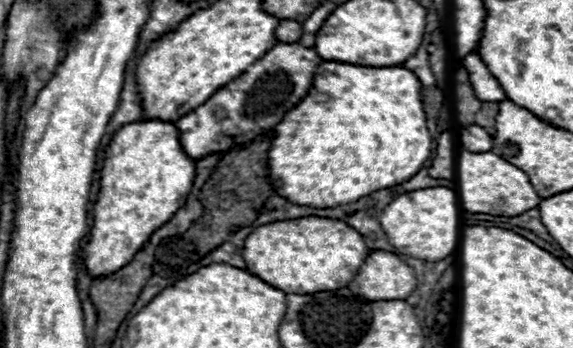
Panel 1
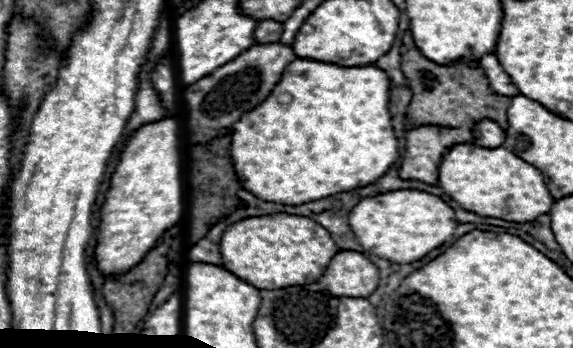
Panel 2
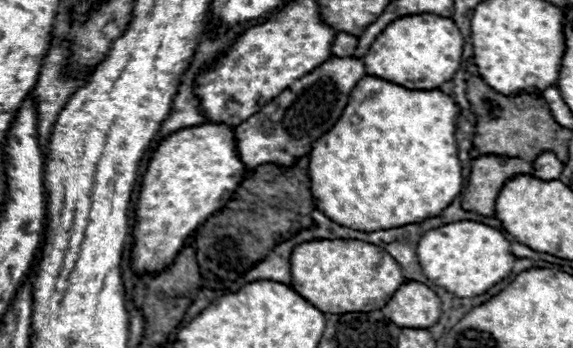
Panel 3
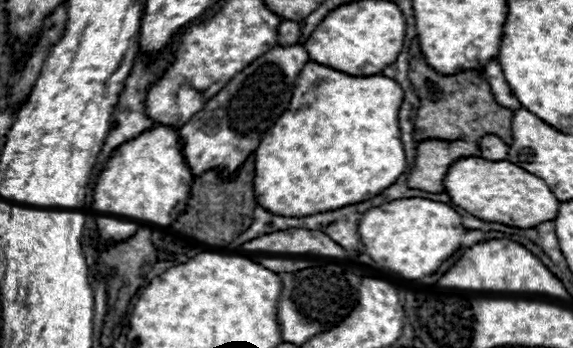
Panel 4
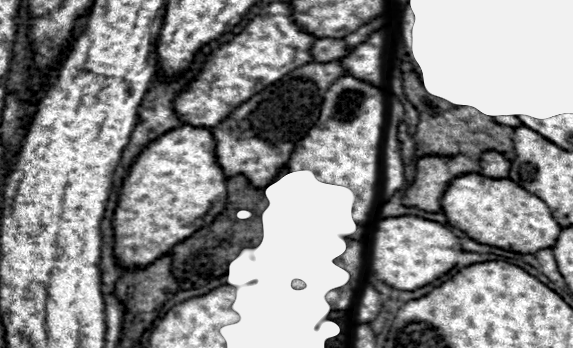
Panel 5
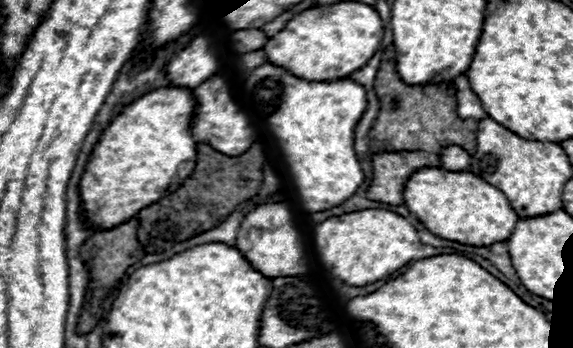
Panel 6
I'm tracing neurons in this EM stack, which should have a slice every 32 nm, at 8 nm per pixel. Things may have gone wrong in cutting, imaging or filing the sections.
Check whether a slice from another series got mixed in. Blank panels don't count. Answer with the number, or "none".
none

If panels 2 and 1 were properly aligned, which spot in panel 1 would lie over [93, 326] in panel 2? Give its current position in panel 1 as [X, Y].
[79, 322]

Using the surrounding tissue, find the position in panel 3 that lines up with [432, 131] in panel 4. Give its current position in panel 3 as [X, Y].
[491, 148]

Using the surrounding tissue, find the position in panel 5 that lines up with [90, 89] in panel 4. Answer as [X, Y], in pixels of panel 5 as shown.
[116, 84]

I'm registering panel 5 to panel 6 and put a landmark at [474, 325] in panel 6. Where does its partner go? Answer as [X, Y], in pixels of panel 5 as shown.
[527, 331]

